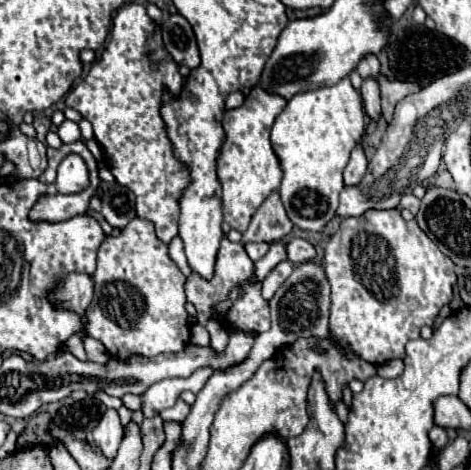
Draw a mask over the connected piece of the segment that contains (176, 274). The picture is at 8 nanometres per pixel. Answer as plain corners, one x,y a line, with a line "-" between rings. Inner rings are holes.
134,217
126,229
118,235
110,235
98,249
98,267
92,275
94,297
86,309
86,333
88,337
100,341
114,359
130,359
134,355
156,357
160,353
178,353
190,343
188,313
184,309
184,273
168,255
168,245
164,245
154,235
154,225
146,219

